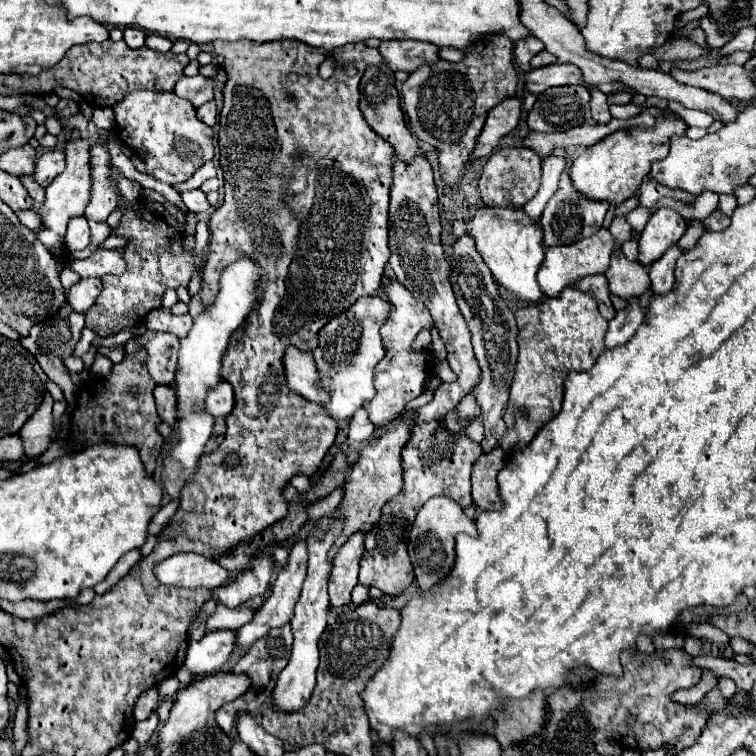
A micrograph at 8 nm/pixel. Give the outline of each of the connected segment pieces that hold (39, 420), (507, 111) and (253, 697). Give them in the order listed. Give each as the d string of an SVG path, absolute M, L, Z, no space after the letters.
M45 394L43 402L39 404L39 408L31 414L31 418L19 430L27 458L43 454L53 442L55 434L53 434L51 406L53 406L53 398L49 394Z
M507 98L495 108L491 108L487 116L487 124L483 126L483 132L477 138L475 148L471 150L471 160L491 156L497 148L499 140L507 136L521 118L521 100L519 98Z
M285 624L285 626L281 626L281 628L273 628L271 632L267 632L267 636L259 638L259 640L249 648L249 652L247 652L245 656L241 656L241 660L239 660L237 666L235 666L235 672L237 672L237 674L239 674L239 672L247 672L247 674L251 676L253 684L251 684L251 688L249 688L241 698L237 698L237 700L231 702L231 704L221 706L221 708L215 712L215 722L219 724L219 728L221 728L225 734L231 732L231 728L233 728L235 718L237 718L239 712L255 712L255 710L271 696L271 690L273 690L275 682L277 682L279 672L281 672L281 670L287 666L287 662L289 662L291 642L293 642L291 626Z

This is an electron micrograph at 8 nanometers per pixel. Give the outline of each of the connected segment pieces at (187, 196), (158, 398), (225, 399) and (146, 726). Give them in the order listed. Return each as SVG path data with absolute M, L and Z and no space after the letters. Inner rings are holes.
M189 190L189 192L183 192L181 194L185 206L189 212L207 212L211 208L207 200L207 196L201 192L201 190Z
M155 386L153 390L155 402L157 402L157 412L163 422L175 426L177 422L177 394L173 386Z
M225 382L213 386L205 396L205 408L213 418L227 416L231 412L231 406L233 406L233 388L227 386Z
M153 712L147 720L143 720L143 722L137 722L135 724L135 728L133 728L133 738L141 744L141 746L145 746L147 742L149 742L149 738L151 738L151 734L153 734L153 730L157 728L157 724L159 724L159 718L157 718L157 712Z

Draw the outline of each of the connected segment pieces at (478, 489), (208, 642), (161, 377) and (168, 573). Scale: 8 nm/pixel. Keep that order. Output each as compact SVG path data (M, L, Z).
M493 448L491 452L483 454L475 466L473 466L473 502L481 510L501 510L503 508L503 498L497 488L497 472L505 466L505 450L503 448Z
M215 630L207 632L199 642L191 640L185 656L185 666L197 676L217 672L233 652L235 636L237 632L233 630Z
M147 330L139 340L131 340L127 344L127 354L135 352L135 348L147 348L147 370L157 384L173 384L175 366L177 366L177 350L179 338L167 332L151 332Z
M179 552L155 566L155 576L165 586L177 588L209 588L215 590L229 580L229 572L195 552Z

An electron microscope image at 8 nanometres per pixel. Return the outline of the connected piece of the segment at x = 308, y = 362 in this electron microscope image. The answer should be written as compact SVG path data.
M291 346L285 352L283 364L285 364L287 384L293 388L293 392L323 406L329 402L329 392L323 390L319 382L319 372L315 368L311 352L301 352L295 346Z

